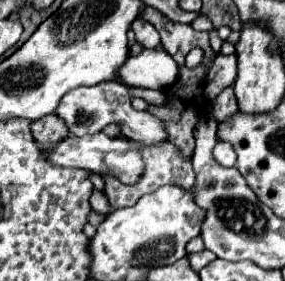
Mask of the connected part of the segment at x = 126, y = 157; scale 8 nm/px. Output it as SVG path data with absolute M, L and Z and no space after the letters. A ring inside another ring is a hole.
M97 132L97 134L81 136L81 138L67 136L67 140L59 142L57 148L47 156L47 160L57 166L83 168L99 176L115 176L123 184L135 184L135 180L143 176L143 158L141 158L139 148L125 138L109 138L105 132Z

